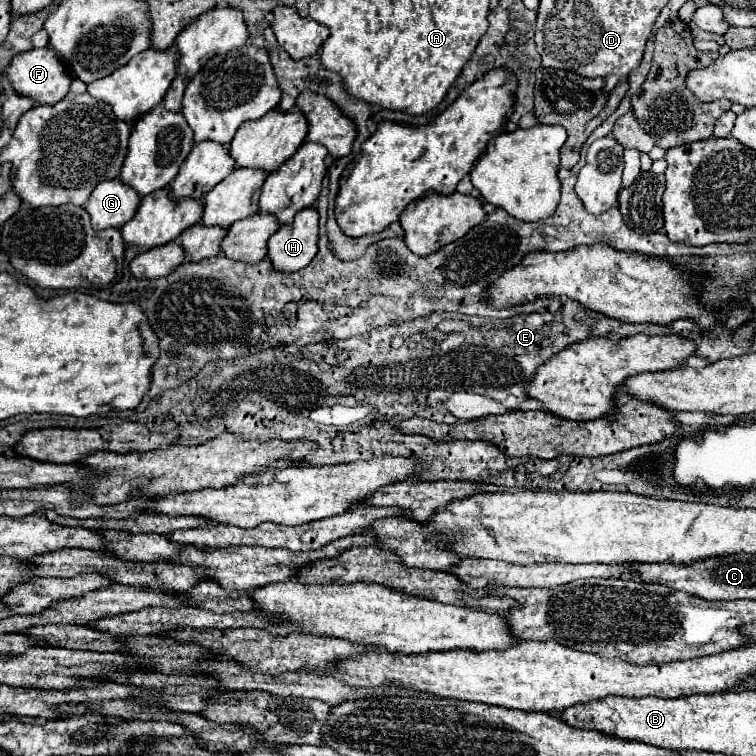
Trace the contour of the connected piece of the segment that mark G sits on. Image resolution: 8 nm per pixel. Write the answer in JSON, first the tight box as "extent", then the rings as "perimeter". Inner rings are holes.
{"extent":[87,178,141,230],"perimeter":[[[119,178],[105,180],[95,186],[89,196],[87,212],[95,230],[121,228],[135,216],[141,196],[131,190],[129,184],[123,184]]]}

